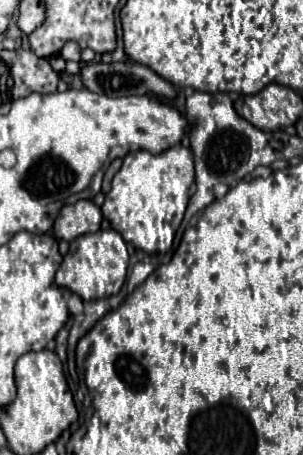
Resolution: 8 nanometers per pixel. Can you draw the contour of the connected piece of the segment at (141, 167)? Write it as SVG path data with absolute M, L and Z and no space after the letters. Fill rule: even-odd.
M176 144L160 154L150 154L146 150L130 152L124 158L122 168L112 178L112 190L106 194L102 214L110 220L112 228L138 250L151 255L164 254L173 244L175 230L172 225L180 225L183 220L192 182L192 150L182 144Z

